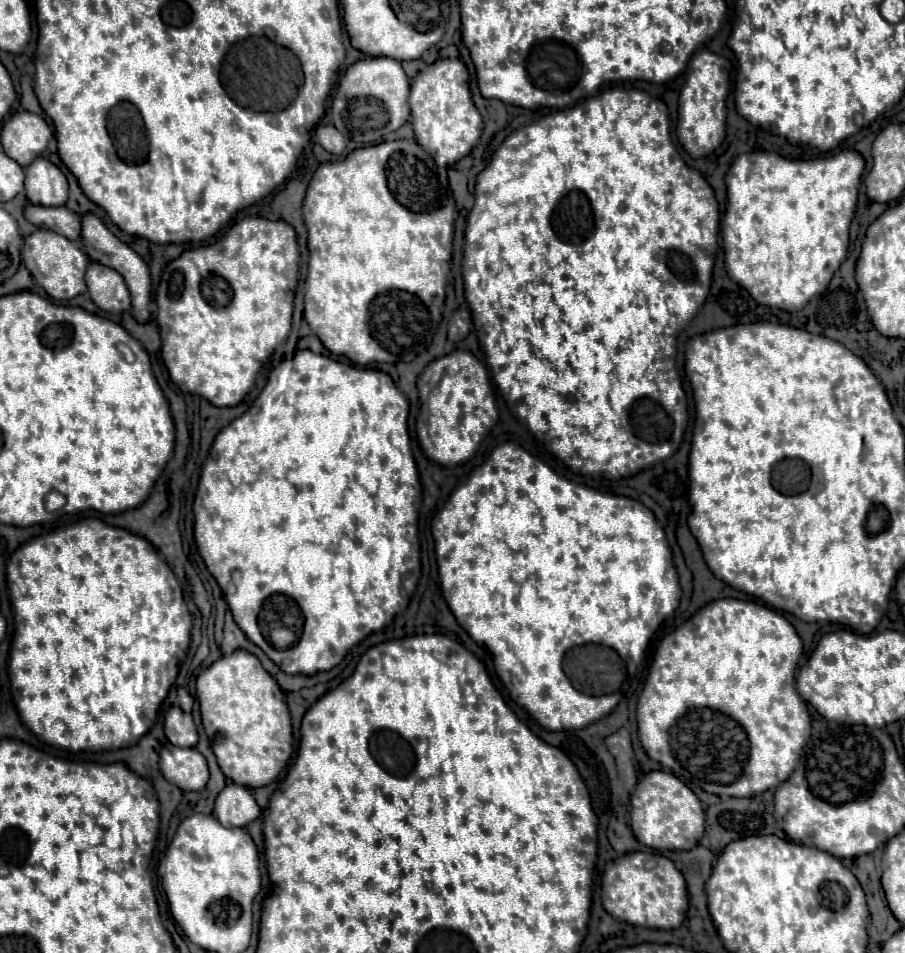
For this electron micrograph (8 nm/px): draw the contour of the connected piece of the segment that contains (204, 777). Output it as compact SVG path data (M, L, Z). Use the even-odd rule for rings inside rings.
M170 742L160 752L160 770L168 782L184 792L204 790L210 776L206 758L196 748L178 748Z

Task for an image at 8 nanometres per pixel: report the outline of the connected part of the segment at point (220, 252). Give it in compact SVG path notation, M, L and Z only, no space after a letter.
M246 216L236 222L220 242L186 250L164 268L155 293L156 320L160 326L164 364L180 390L202 396L214 406L236 406L242 402L254 386L262 362L288 338L294 288L298 282L298 260L296 232L288 222Z

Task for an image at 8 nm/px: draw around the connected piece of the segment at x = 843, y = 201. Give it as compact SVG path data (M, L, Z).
M842 150L816 160L788 160L776 152L738 156L728 170L730 174L726 174L728 204L722 218L722 246L730 278L746 288L758 304L788 312L802 310L812 296L828 286L846 258L848 230L856 212L862 170L864 158L854 150Z

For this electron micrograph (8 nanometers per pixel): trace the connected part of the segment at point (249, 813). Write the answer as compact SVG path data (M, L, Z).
M228 782L226 788L216 798L214 816L224 826L242 826L244 828L246 824L250 824L252 820L256 820L260 816L260 806L246 786Z

